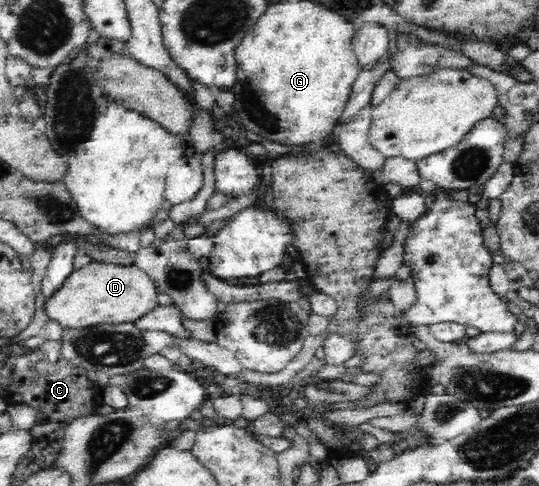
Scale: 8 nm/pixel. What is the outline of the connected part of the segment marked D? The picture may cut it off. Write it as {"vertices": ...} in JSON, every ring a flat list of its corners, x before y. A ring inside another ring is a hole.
{"vertices":[[92,260,87,266,74,270,64,286,45,302,43,311,62,328,83,328,97,324,134,324,164,302,156,283,139,268]]}

